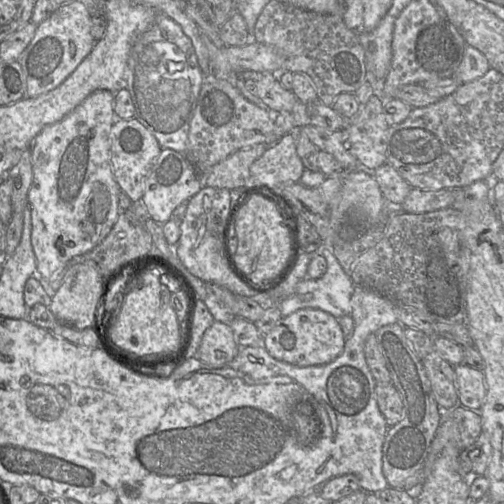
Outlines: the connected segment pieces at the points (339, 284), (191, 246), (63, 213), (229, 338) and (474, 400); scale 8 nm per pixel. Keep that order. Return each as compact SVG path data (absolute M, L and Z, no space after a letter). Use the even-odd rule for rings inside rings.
M323 245L321 247L321 255L327 261L325 274L318 279L305 278L298 283L293 294L282 300L278 305L283 317L304 308L317 308L331 314L337 319L352 314L351 297L355 285L350 274L344 271L329 247Z
M203 186L188 201L188 207L181 223L181 236L175 246L175 253L182 265L206 284L217 284L231 292L254 297L256 290L249 286L232 268L224 248L224 226L231 206L230 190Z
M97 90L62 120L48 125L31 145L33 180L28 191L31 209L31 242L36 257L37 275L48 281L75 256L83 255L99 245L110 233L120 214L120 188L112 172L110 132L113 126L115 93Z
M214 321L205 331L195 358L211 367L222 367L231 362L239 350L230 325Z
M465 363L454 367L458 391L458 405L471 410L479 410L485 400L486 384L483 371Z

